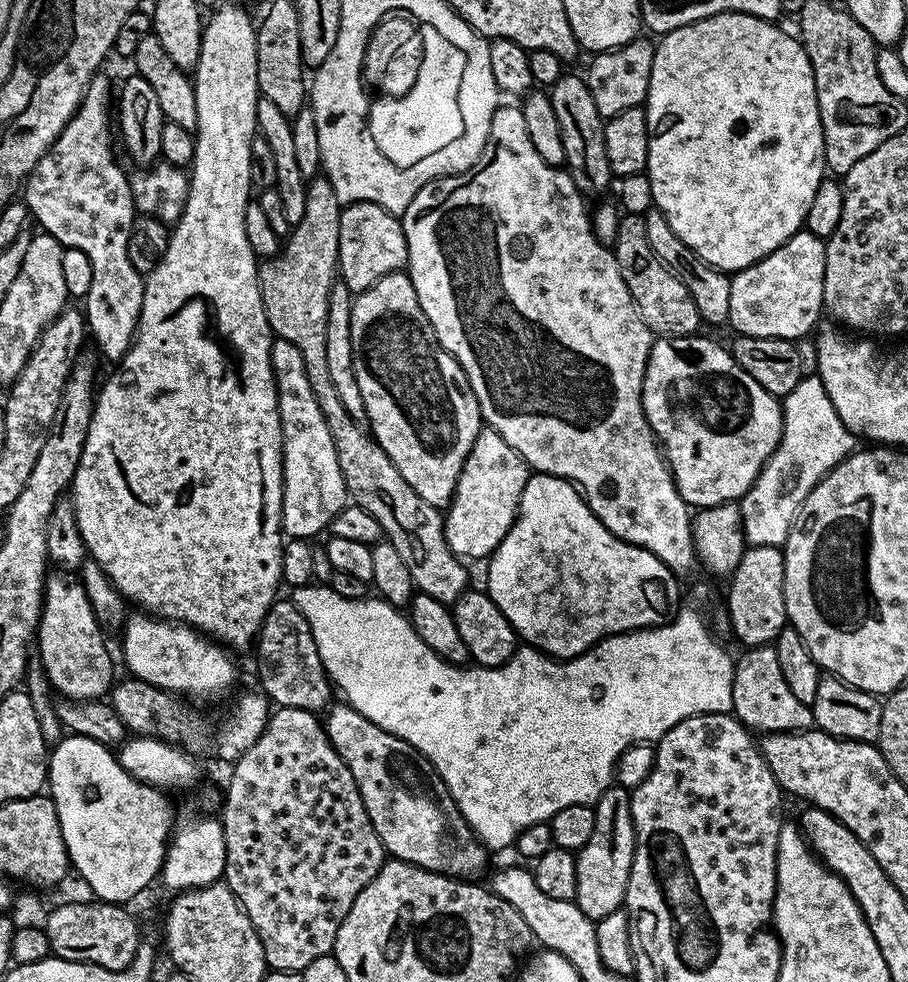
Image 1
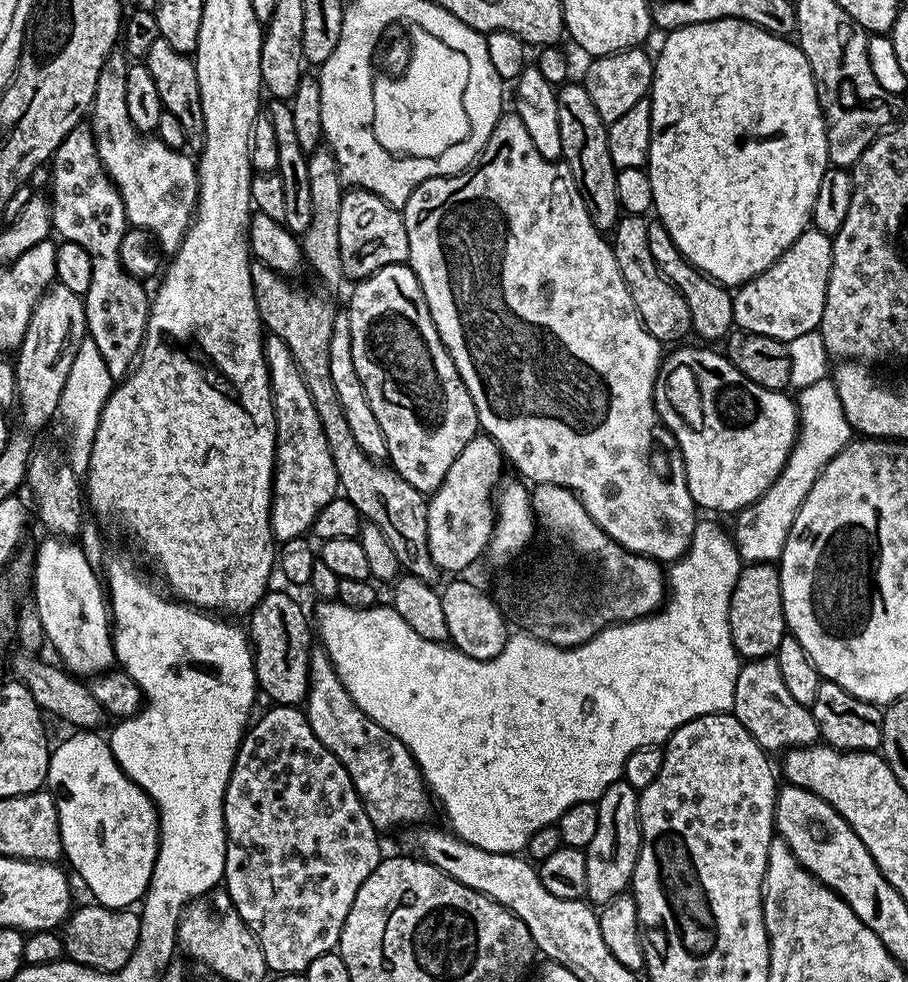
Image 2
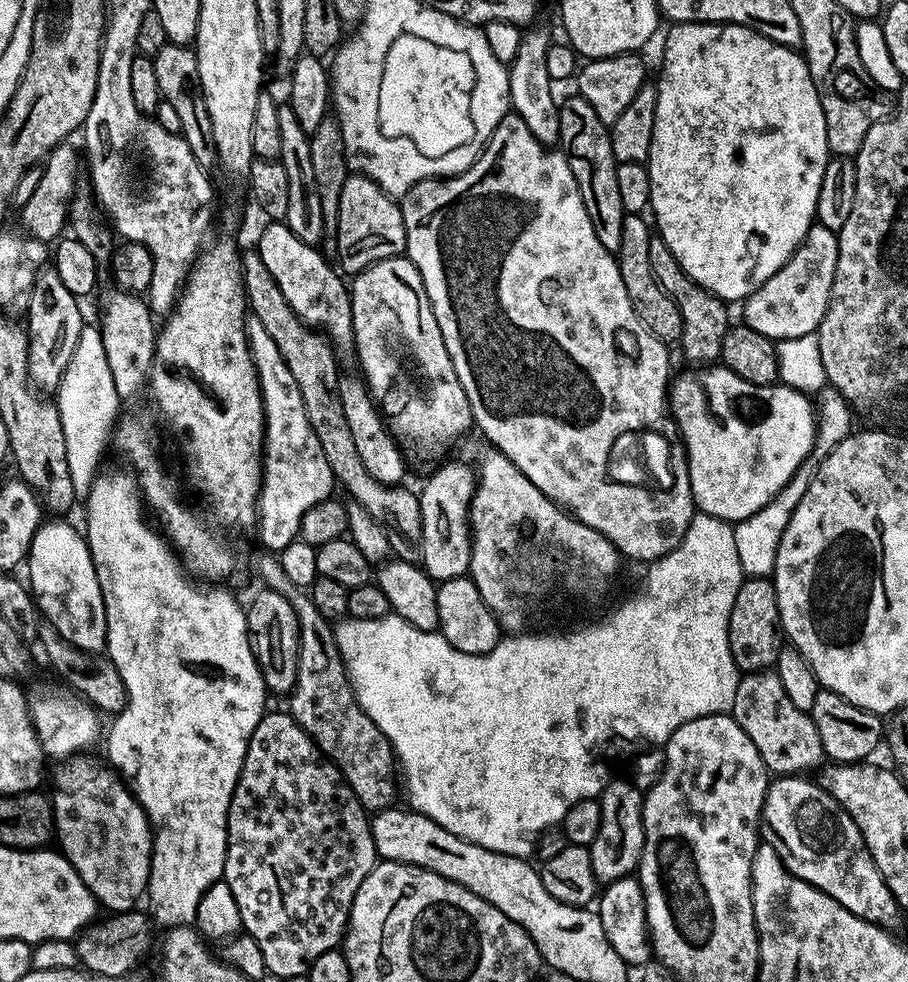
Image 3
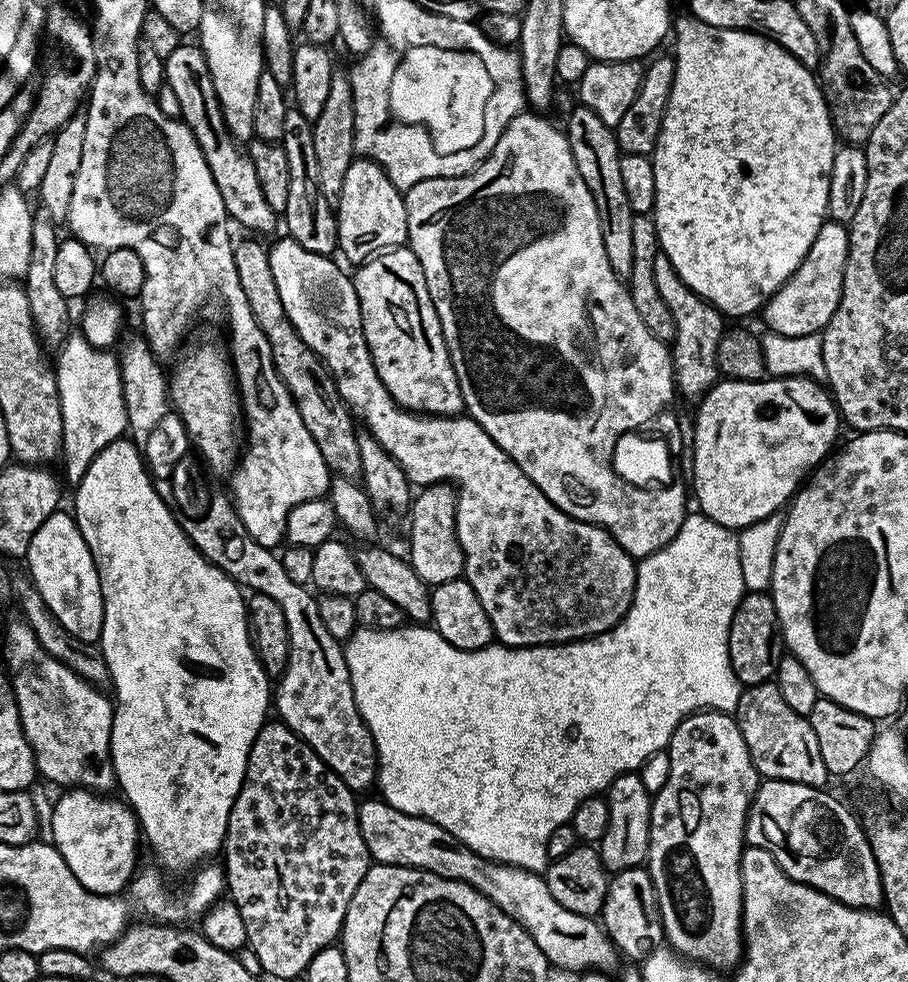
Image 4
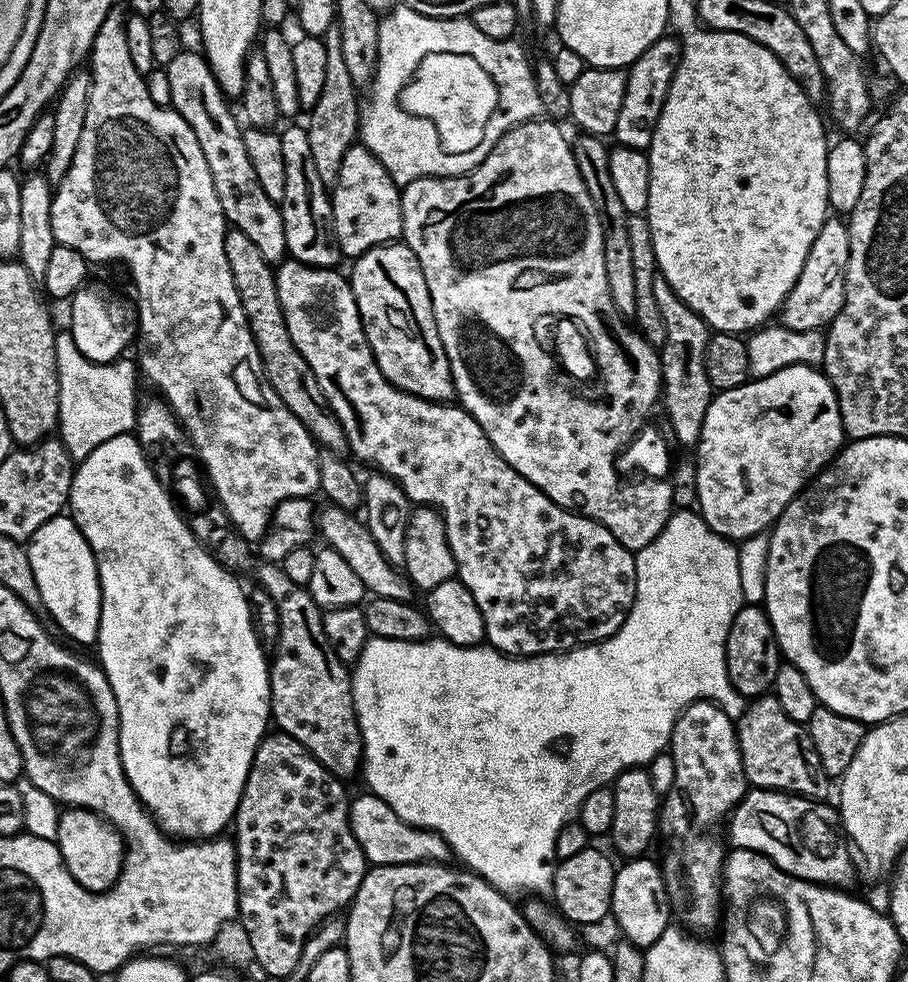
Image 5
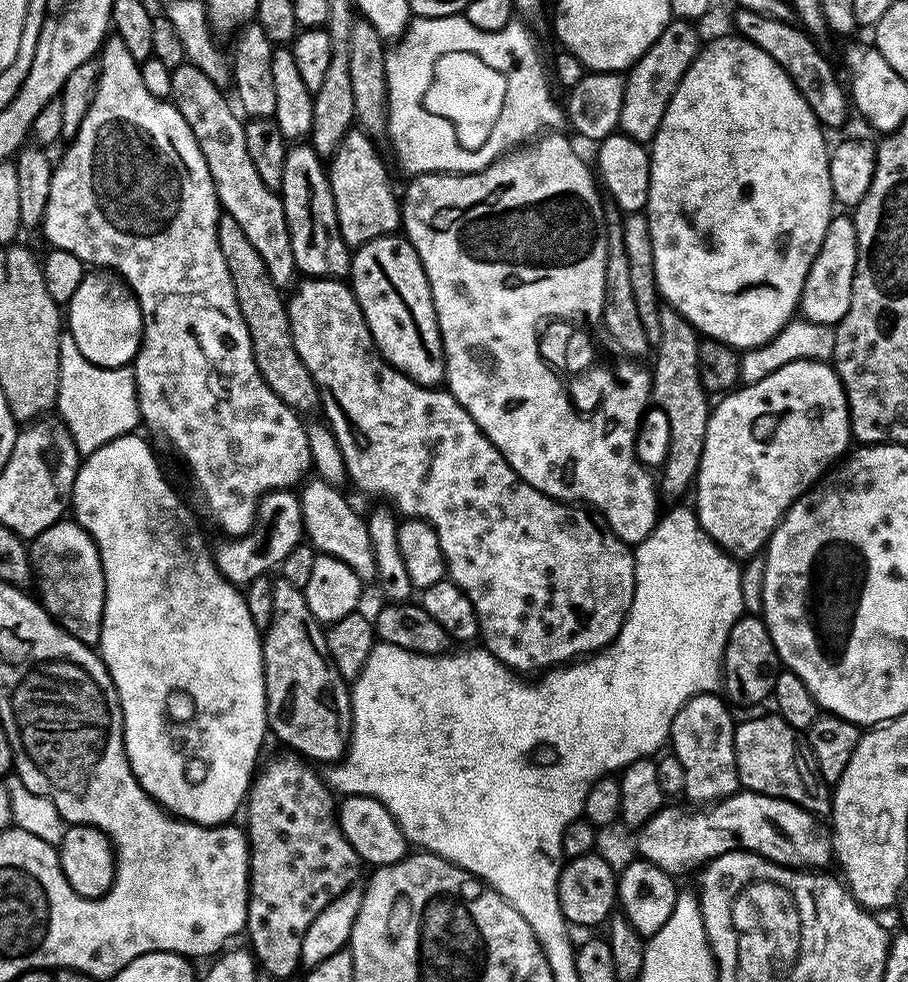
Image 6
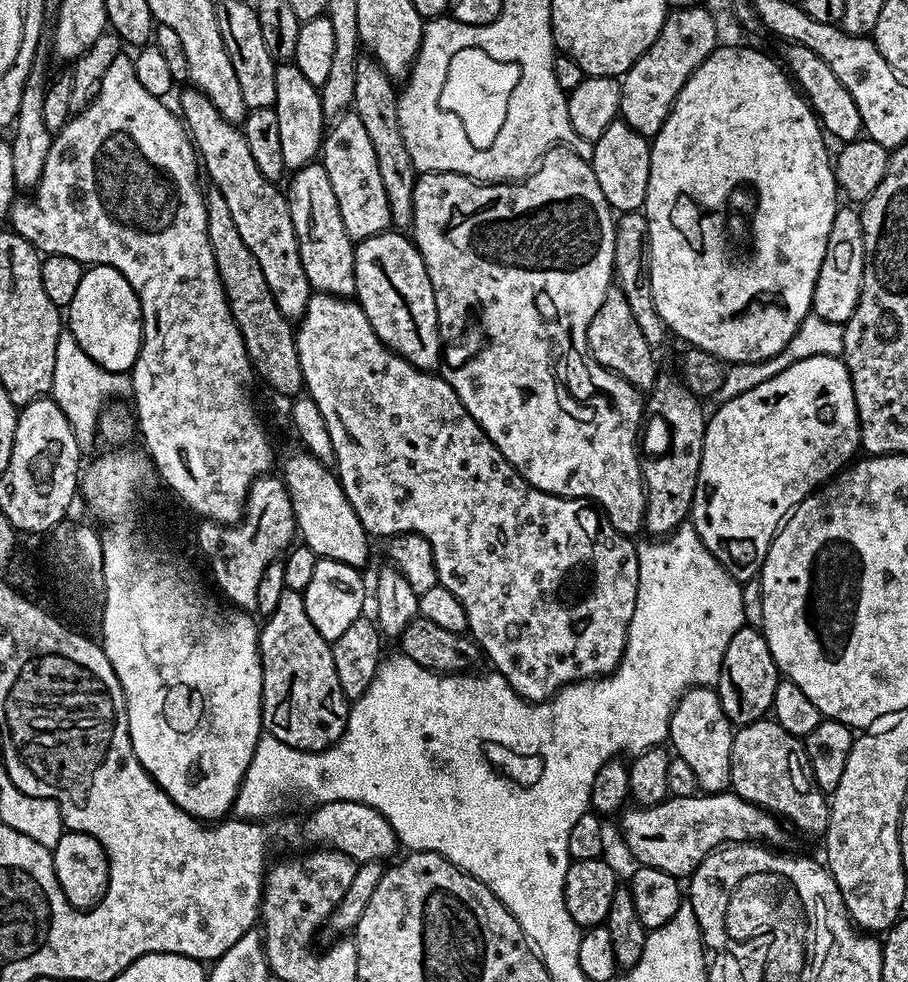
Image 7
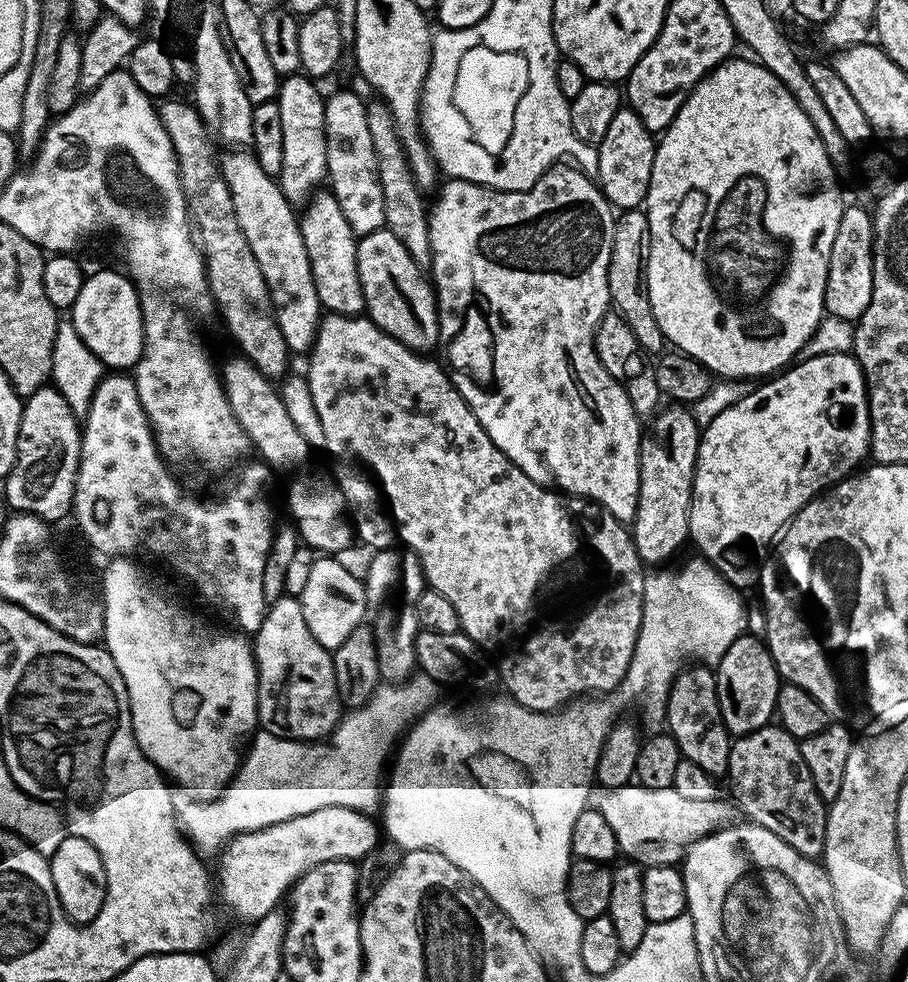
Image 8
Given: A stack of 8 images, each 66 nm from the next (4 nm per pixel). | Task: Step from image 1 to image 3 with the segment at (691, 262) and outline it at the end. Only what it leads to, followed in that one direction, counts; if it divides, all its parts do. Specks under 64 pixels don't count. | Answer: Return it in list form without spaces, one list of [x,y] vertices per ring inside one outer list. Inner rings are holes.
[[[653,234],[650,238],[648,261],[654,278],[660,283],[662,290],[666,290],[666,294],[670,294],[670,298],[674,298],[674,302],[678,306],[678,314],[682,314],[682,334],[678,341],[678,348],[684,351],[685,358],[692,363],[689,365],[708,366],[719,361],[722,338],[726,338],[730,327],[729,305],[725,301],[719,300],[710,290],[698,286],[698,282],[694,282],[694,278],[690,278],[690,274],[686,274],[686,270],[682,270],[678,258],[674,258],[674,254],[670,254],[666,242],[659,234]]]

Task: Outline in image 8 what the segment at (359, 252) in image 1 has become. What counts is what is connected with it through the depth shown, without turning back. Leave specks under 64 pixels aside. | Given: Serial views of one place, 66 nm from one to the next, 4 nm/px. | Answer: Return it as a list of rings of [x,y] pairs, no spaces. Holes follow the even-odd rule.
[[[336,92],[324,101],[324,133],[326,134],[326,162],[328,163],[326,180],[334,198],[338,198],[338,206],[342,206],[342,214],[346,214],[346,222],[350,222],[350,230],[354,230],[357,237],[381,231],[386,218],[382,203],[382,182],[378,182],[378,162],[374,158],[370,125],[366,122],[367,109],[366,100],[363,100],[356,92]]]

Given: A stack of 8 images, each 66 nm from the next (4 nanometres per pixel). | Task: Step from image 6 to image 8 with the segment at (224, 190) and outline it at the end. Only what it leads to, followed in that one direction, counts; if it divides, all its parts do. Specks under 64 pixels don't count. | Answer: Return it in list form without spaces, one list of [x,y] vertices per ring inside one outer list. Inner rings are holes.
[[[228,150],[219,157],[220,173],[230,190],[230,198],[234,202],[234,214],[238,218],[238,226],[242,226],[242,234],[246,234],[246,242],[250,242],[250,250],[254,250],[254,258],[258,258],[258,266],[262,266],[262,278],[266,278],[266,286],[272,303],[272,313],[276,316],[278,330],[282,330],[282,338],[286,338],[289,353],[307,353],[316,340],[316,331],[322,319],[322,309],[318,290],[314,290],[314,274],[310,270],[310,258],[306,254],[306,242],[302,242],[302,230],[298,212],[294,205],[282,194],[279,183],[262,166],[258,166],[255,156],[248,150]]]

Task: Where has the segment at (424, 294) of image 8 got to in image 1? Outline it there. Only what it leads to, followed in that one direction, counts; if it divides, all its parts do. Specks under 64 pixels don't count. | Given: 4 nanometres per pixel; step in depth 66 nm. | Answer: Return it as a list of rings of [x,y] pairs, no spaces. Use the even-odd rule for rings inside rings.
[[[407,271],[391,272],[386,274],[386,278],[378,278],[378,282],[374,286],[370,286],[353,299],[350,310],[350,338],[354,346],[354,374],[358,378],[358,390],[362,390],[362,402],[366,402],[368,414],[366,422],[369,427],[372,426],[372,428],[370,427],[371,435],[380,443],[382,450],[386,450],[390,462],[394,462],[394,466],[398,466],[398,474],[402,474],[402,478],[406,478],[406,482],[410,482],[410,486],[418,494],[418,498],[426,498],[426,502],[430,502],[430,506],[435,508],[447,509],[456,489],[458,474],[462,474],[462,466],[474,446],[474,438],[478,438],[482,427],[480,407],[478,398],[474,398],[474,390],[470,386],[462,366],[444,349],[442,342],[438,342],[438,334],[434,334],[434,326],[430,326],[430,318],[426,318],[426,314],[418,302],[418,294],[414,294],[414,286]]]

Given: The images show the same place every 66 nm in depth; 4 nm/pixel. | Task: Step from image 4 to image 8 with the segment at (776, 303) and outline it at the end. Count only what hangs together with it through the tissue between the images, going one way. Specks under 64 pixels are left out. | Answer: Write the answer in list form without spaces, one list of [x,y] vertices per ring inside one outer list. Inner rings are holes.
[[[849,203],[842,210],[842,218],[838,218],[838,234],[834,234],[834,247],[830,250],[830,270],[824,295],[827,315],[855,322],[864,313],[866,306],[870,306],[870,294],[874,290],[873,242],[872,212]]]

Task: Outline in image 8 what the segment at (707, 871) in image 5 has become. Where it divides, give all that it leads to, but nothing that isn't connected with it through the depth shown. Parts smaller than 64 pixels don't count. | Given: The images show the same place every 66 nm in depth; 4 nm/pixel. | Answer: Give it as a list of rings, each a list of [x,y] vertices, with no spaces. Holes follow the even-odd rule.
[[[685,666],[676,675],[668,695],[666,728],[678,742],[683,759],[695,762],[700,769],[706,770],[706,774],[717,778],[727,777],[733,737],[720,717],[716,674],[711,667]]]

